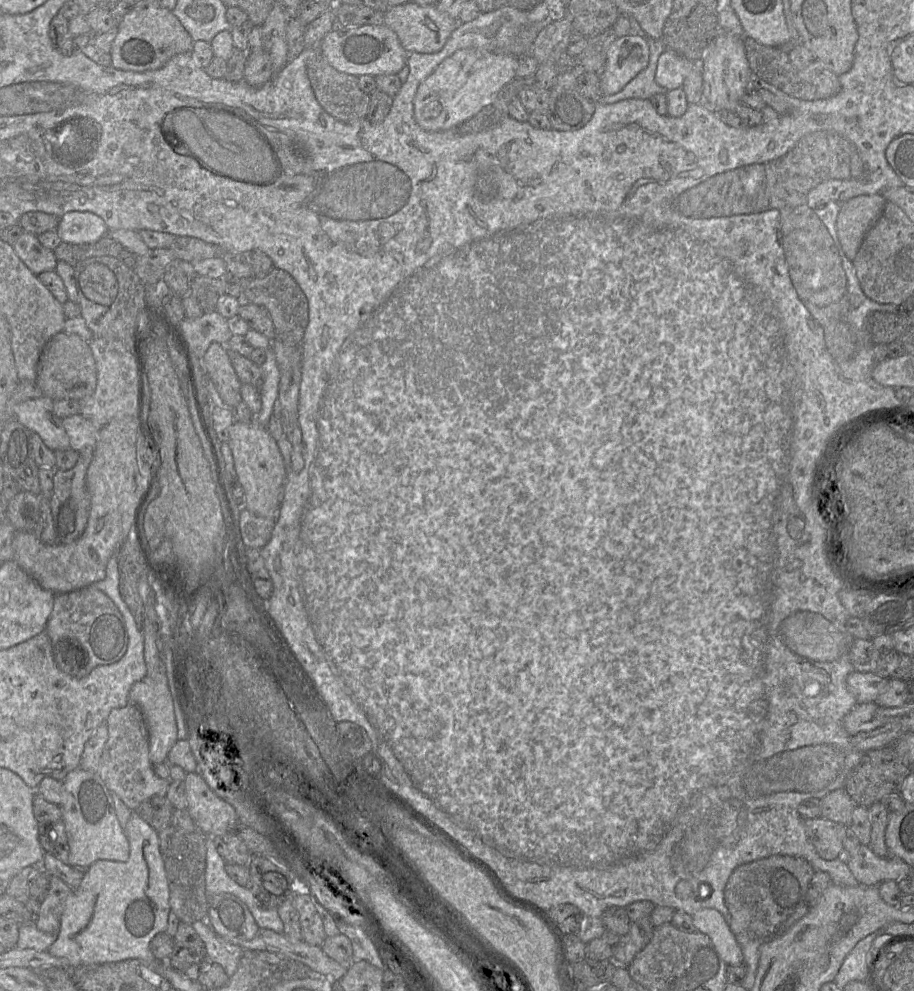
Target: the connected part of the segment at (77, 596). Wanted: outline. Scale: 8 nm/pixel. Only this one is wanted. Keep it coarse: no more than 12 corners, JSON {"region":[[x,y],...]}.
{"region":[[92,586],[55,594],[45,631],[75,678],[128,645],[118,608]]}

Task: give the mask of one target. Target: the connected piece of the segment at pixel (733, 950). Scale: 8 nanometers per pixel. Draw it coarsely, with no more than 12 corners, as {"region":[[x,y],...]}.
{"region":[[722,914],[692,915],[727,965],[743,965],[741,947]]}

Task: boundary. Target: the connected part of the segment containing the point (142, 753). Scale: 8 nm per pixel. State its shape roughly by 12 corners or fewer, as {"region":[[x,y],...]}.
{"region":[[131,703],[113,709],[98,774],[132,811],[166,797],[149,732]]}

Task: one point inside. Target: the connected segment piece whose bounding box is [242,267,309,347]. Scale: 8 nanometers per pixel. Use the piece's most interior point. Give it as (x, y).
(278, 292)

